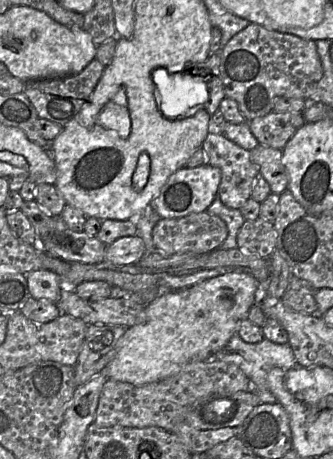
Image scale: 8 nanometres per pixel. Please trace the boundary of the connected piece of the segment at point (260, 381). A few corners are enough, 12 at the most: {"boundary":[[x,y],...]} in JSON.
{"boundary":[[237,332],[210,359],[237,365],[260,402],[277,403],[269,371],[297,366],[289,344]]}

